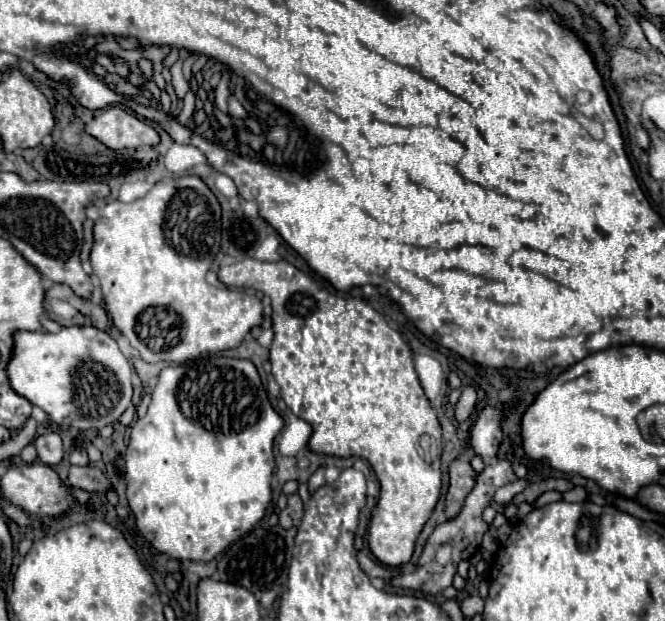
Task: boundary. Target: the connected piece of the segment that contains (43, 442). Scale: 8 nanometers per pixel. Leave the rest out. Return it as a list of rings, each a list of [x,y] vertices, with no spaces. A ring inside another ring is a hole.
[[[43,433],[35,439],[35,447],[37,447],[37,455],[41,459],[41,463],[45,465],[57,465],[63,459],[63,445],[61,445],[61,437],[57,433]]]

